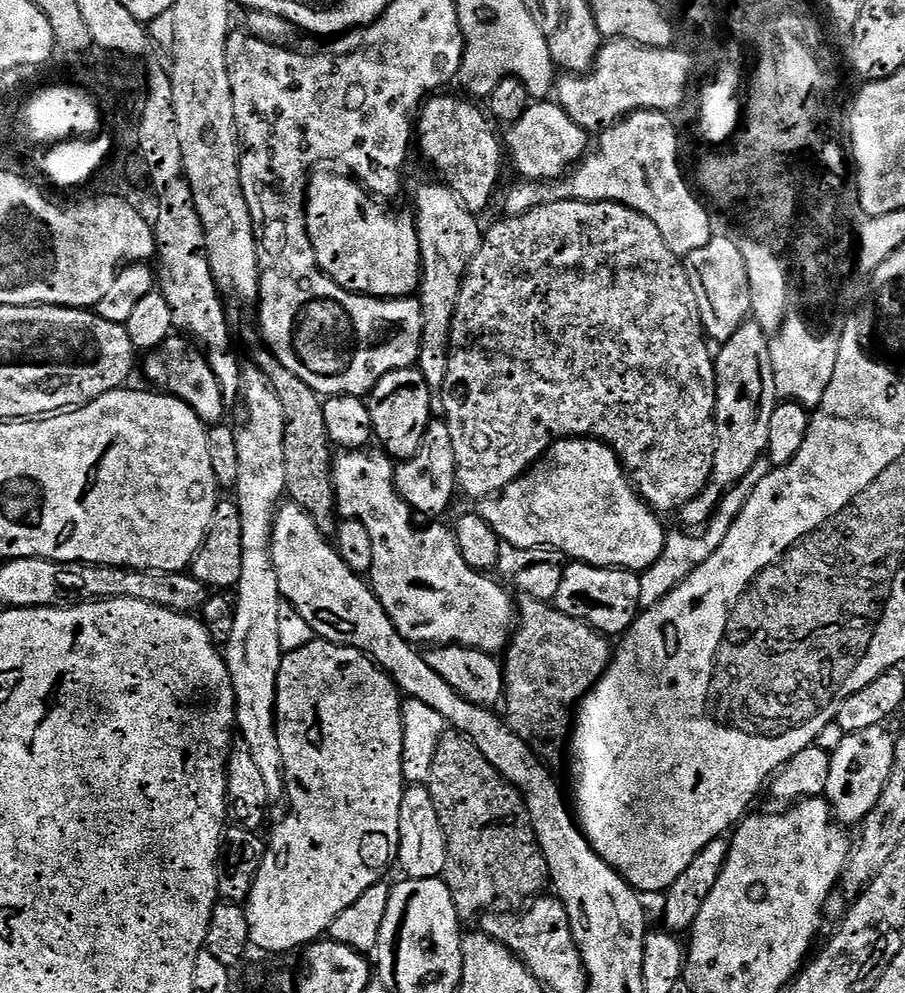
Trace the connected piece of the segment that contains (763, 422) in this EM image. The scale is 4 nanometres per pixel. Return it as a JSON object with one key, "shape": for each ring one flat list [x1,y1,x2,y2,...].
{"shape":[[740,329,735,332,715,355,716,361,716,454,712,467,713,484,707,486,696,499,691,500,686,507,680,511,680,518,688,526,707,525,715,513,722,498,722,490,726,490,737,481,745,477,753,468,758,458,761,457,768,448,770,436,770,420,773,418,773,411,776,409,778,397,773,378,773,362,770,360,769,346,771,339,764,331,757,329,756,336,744,336,745,331]]}

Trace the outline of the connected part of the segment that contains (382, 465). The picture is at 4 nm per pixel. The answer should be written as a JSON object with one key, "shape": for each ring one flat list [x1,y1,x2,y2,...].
{"shape":[[348,450,337,455,332,462,332,485,336,488,337,513,344,520,362,522,362,526,370,530,370,542,374,542,370,580,373,585,380,584,380,605,392,620,392,627,415,646,459,644,462,648,477,648,489,654,503,653,514,631,514,608,512,612,509,593,495,579,492,581,491,575,475,572,470,567,458,550,455,535,449,529,447,532,440,522,433,523,436,524,433,528,416,529,412,525,414,513,396,489,392,457,383,450,372,451]]}

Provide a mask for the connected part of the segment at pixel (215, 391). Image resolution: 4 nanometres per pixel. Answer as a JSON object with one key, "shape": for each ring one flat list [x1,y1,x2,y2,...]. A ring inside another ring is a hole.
{"shape":[[183,335,169,336,159,348,145,355,148,357,144,360,144,372,157,384,153,384,157,389,163,390,169,396,177,396,182,402,189,404,203,424,219,425,225,419,223,416,226,396,221,391,215,374,211,372,205,353,199,347,191,348,187,342,189,343]]}

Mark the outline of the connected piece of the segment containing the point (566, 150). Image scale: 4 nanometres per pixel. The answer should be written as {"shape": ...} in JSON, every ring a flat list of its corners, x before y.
{"shape":[[532,102,525,107,518,119,511,125,506,136,506,152,512,155,516,168,528,182,556,180,568,167,579,165,585,159,589,133,578,126,566,114,559,103]]}

